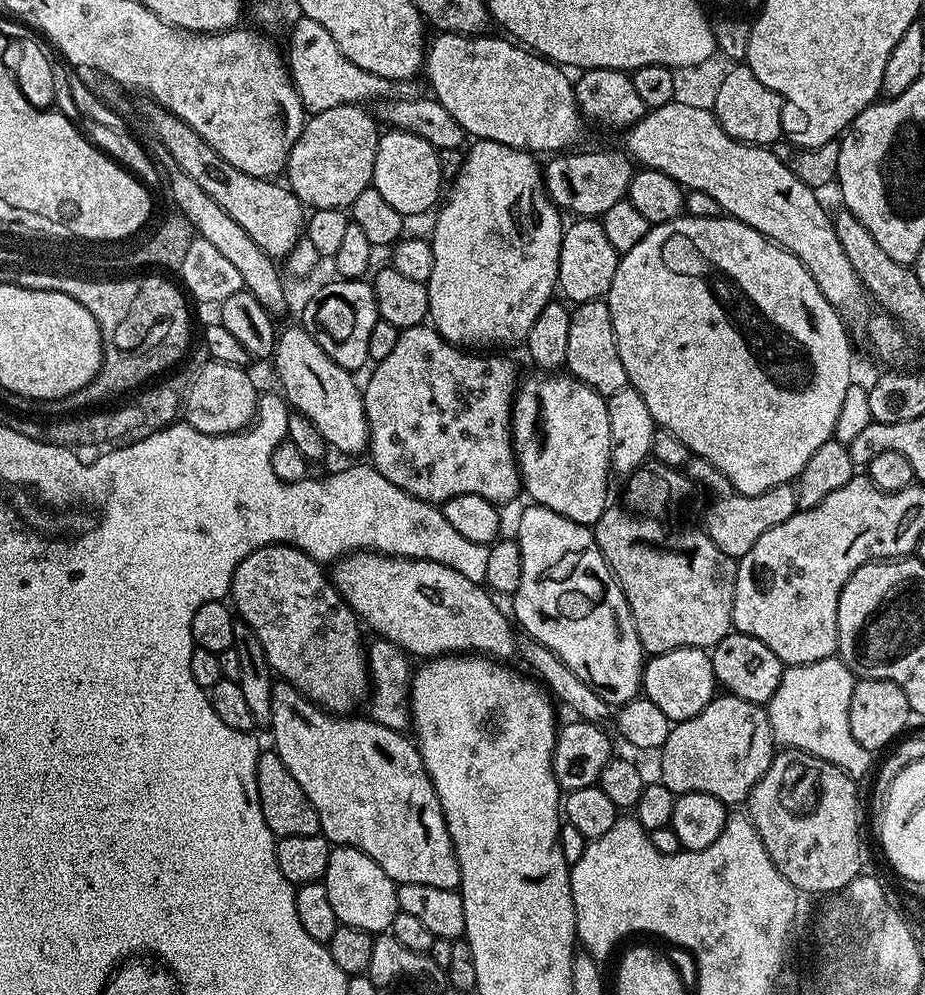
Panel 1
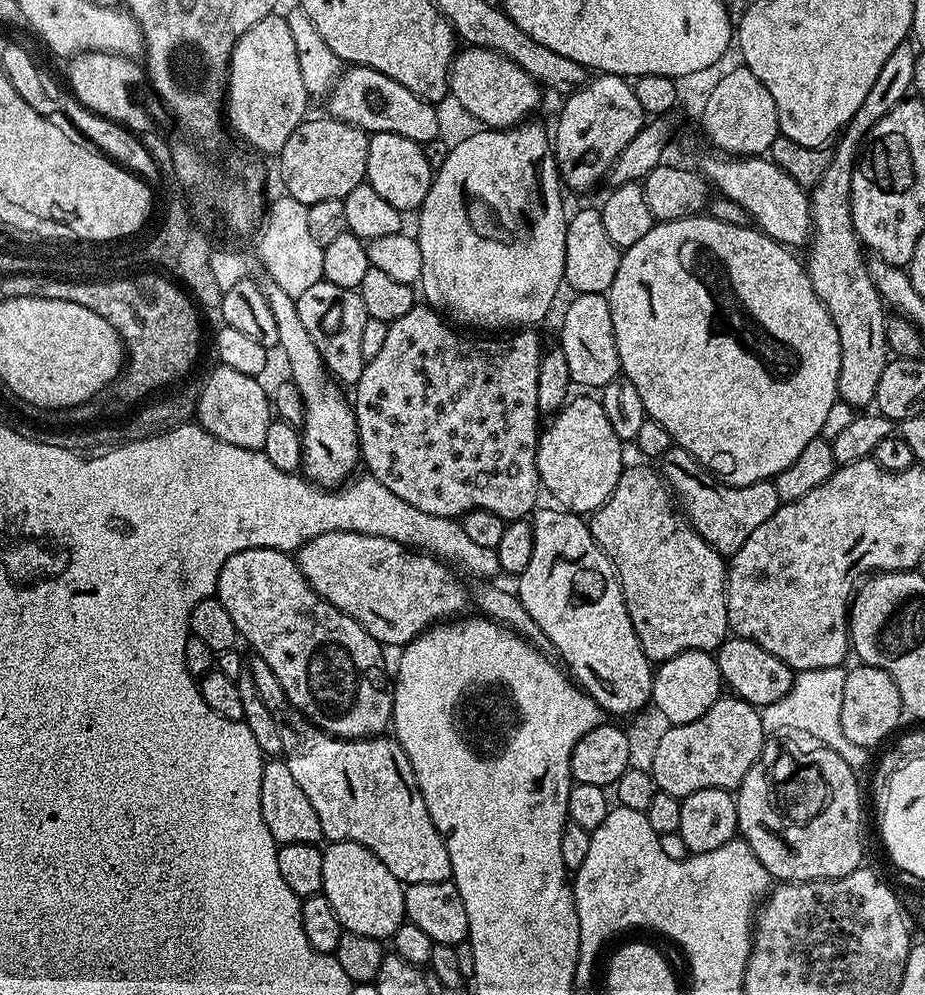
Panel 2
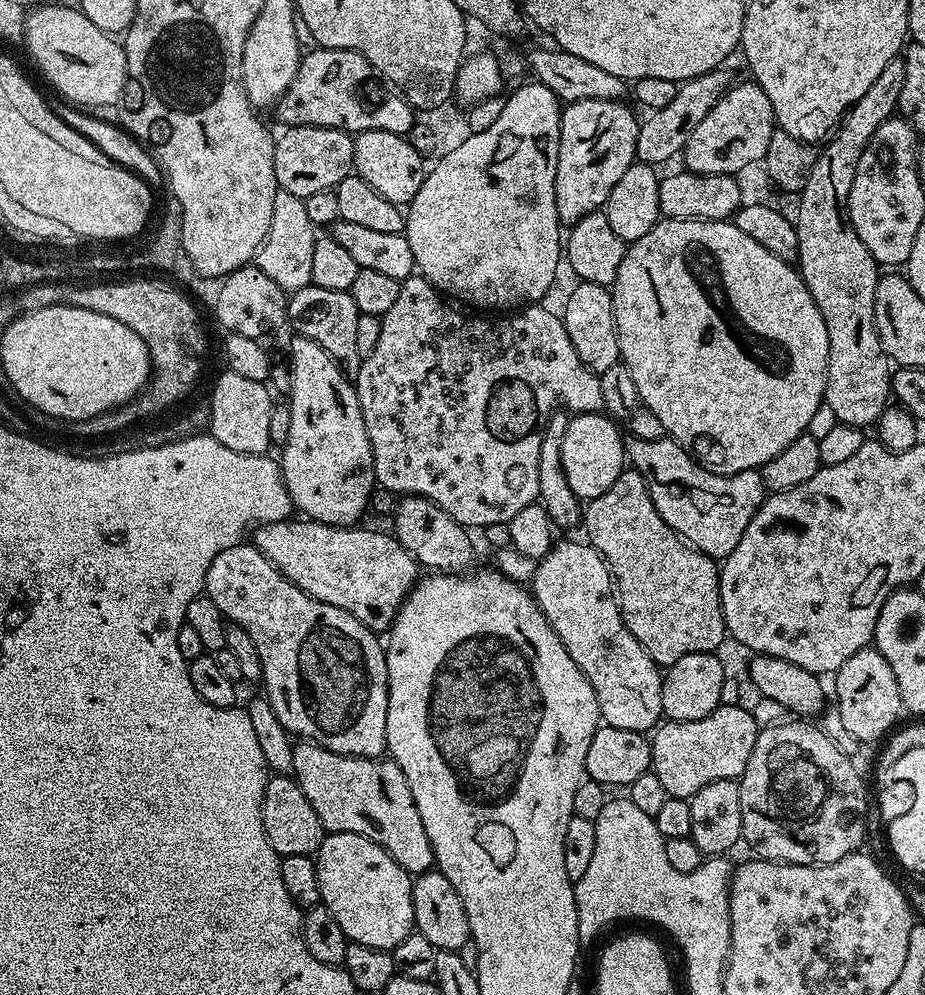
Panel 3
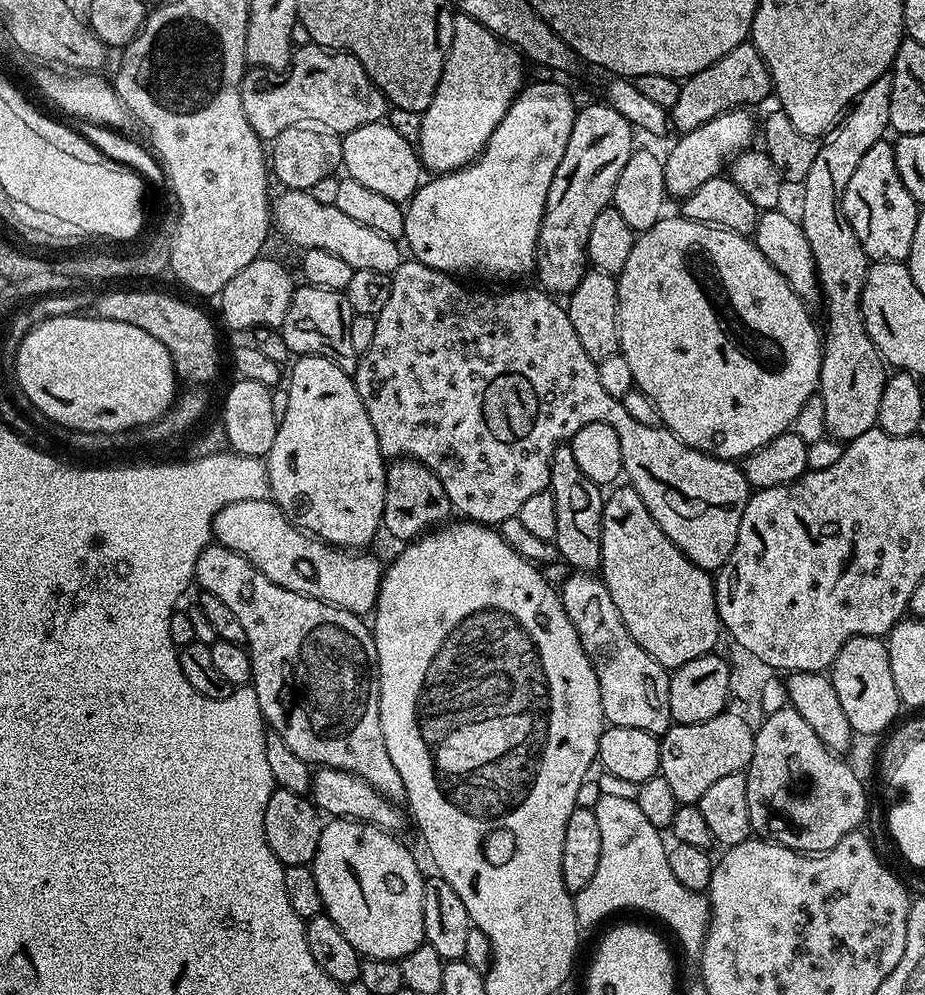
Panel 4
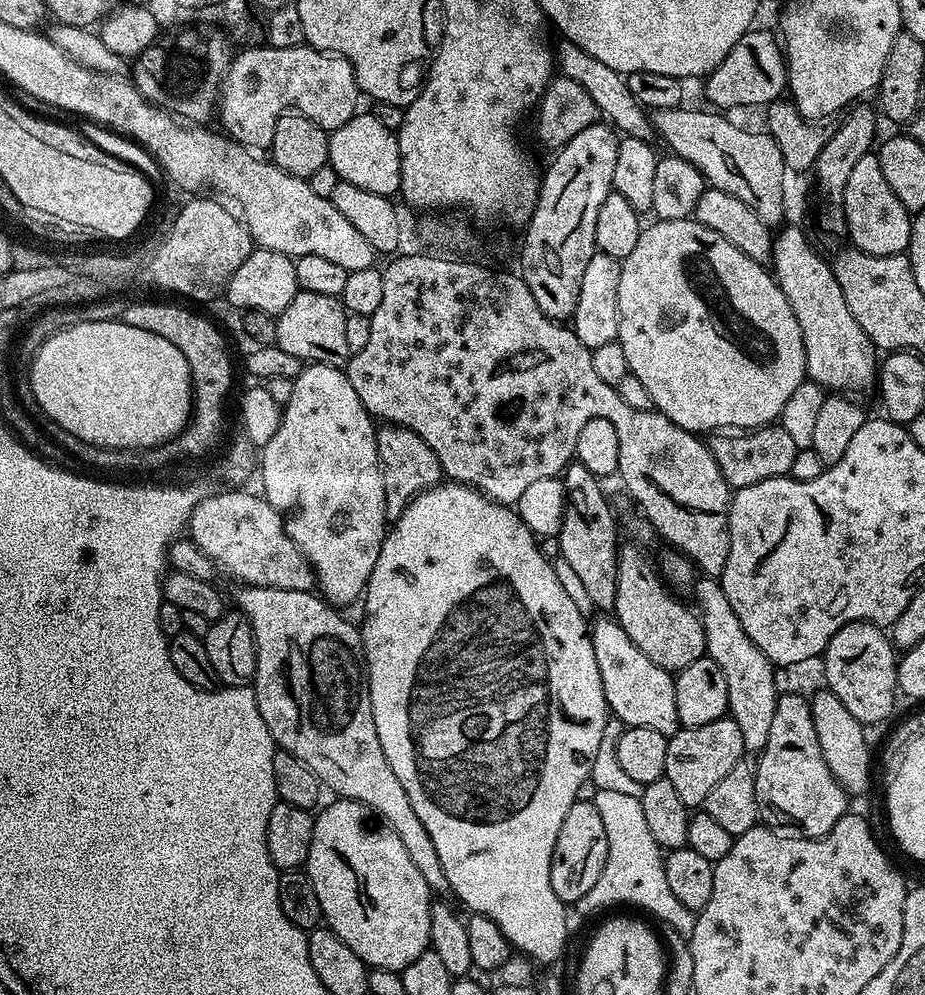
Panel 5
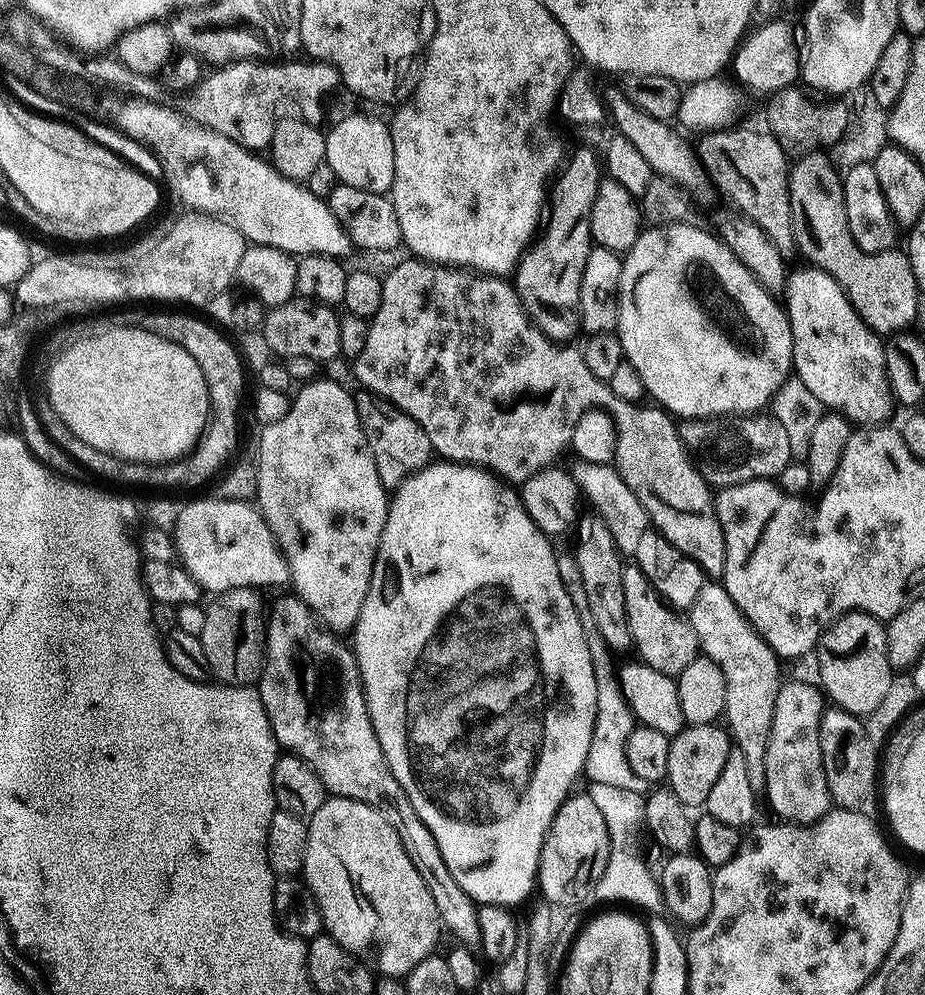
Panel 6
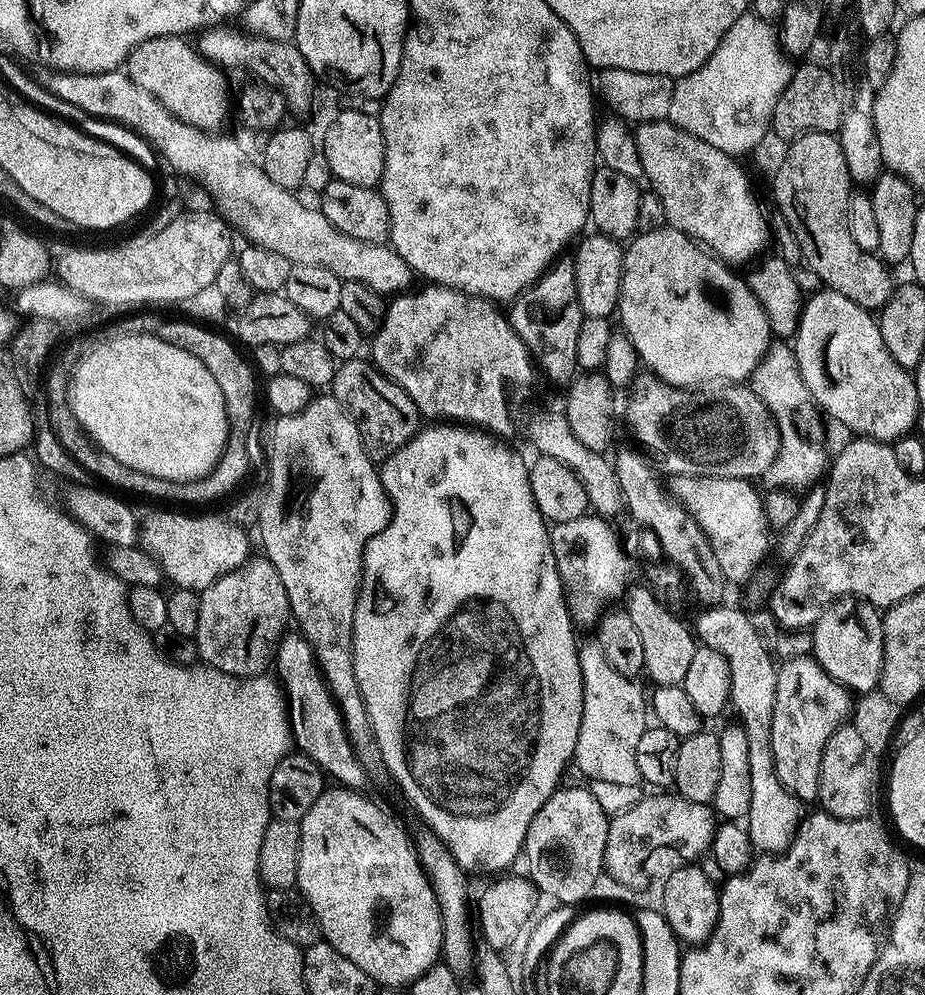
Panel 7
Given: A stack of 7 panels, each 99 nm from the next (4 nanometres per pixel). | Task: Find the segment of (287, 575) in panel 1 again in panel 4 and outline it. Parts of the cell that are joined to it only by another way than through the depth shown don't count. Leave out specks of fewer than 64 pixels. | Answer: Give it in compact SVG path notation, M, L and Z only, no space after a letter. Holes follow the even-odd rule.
M215 542L208 544L198 554L198 562L196 563L195 583L205 592L214 594L214 598L226 605L236 617L243 628L246 629L246 647L248 657L252 663L252 678L250 688L254 695L258 698L258 706L264 715L264 723L271 731L278 734L278 738L282 738L282 742L286 742L286 746L290 746L290 750L294 750L294 754L298 754L298 758L302 758L310 766L319 766L321 768L337 768L343 772L354 774L358 778L362 778L370 786L374 786L374 790L378 790L386 799L392 801L393 804L400 806L407 801L406 786L402 786L402 778L398 774L398 769L394 767L394 762L390 762L390 753L386 750L386 742L382 738L382 722L380 721L380 687L376 684L376 647L374 646L374 638L372 637L372 629L367 623L364 624L359 615L354 612L347 612L341 608L336 608L332 604L327 604L321 600L315 600L313 596L304 596L298 598L298 593L294 590L286 590L282 586L278 586L274 582L270 582L270 578L266 578L266 574L262 574L252 563L242 554L238 554L234 550L224 548Z

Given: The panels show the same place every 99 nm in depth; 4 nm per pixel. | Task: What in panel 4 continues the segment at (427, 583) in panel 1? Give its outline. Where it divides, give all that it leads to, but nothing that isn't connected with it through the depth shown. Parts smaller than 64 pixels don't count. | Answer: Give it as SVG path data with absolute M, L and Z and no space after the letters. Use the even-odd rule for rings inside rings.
M271 499L230 502L212 520L215 543L249 560L270 582L303 596L313 596L347 612L368 614L375 609L382 563L368 550L333 548L299 529L287 512Z

